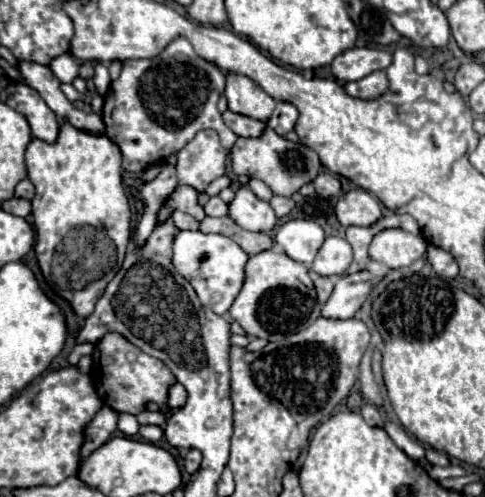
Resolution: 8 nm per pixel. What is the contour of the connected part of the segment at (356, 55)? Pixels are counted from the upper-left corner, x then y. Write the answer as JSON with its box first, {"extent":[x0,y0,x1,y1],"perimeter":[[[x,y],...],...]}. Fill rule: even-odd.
{"extent":[331,48,391,82],"perimeter":[[[351,48],[331,62],[331,74],[341,82],[361,80],[375,70],[385,70],[391,64],[391,54],[375,48]]]}

